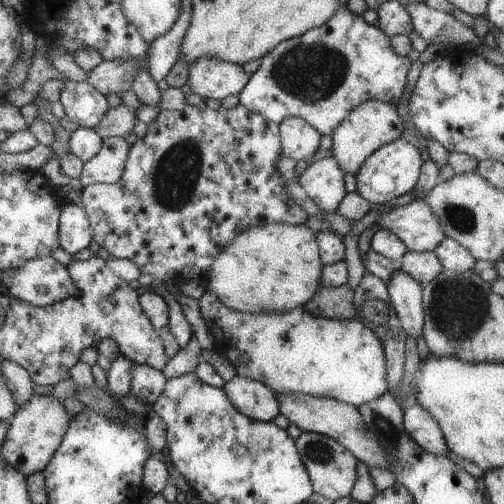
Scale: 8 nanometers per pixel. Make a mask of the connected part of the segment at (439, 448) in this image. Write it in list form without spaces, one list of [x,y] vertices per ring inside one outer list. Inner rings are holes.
[[[419,403],[403,410],[404,431],[425,452],[434,455],[447,455],[442,430],[436,420]]]

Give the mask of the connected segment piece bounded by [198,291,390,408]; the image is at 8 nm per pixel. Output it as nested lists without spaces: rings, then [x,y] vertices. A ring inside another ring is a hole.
[[[209,291],[199,300],[202,318],[206,321],[210,336],[214,337],[214,349],[234,365],[236,375],[260,382],[276,394],[288,392],[327,397],[356,408],[389,393],[384,348],[371,328],[356,318],[336,321],[314,317],[302,307],[286,313],[242,313],[221,304]]]

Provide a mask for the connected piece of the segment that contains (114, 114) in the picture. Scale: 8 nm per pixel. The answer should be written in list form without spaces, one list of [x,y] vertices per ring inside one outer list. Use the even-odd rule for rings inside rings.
[[[122,104],[110,108],[94,130],[103,140],[107,137],[126,138],[134,131],[137,122],[135,110]]]

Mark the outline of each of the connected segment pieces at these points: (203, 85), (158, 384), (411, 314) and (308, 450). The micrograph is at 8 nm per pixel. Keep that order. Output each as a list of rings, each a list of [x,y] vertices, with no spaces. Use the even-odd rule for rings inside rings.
[[[204,58],[190,67],[189,72],[187,85],[190,86],[193,94],[205,101],[211,98],[222,101],[228,96],[238,95],[249,82],[249,76],[242,67],[215,59]]]
[[[135,364],[135,368],[131,369],[130,395],[139,398],[146,405],[153,405],[164,392],[166,382],[166,376],[161,371]]]
[[[402,270],[394,272],[390,283],[386,284],[390,308],[399,319],[404,333],[418,339],[425,324],[422,286]]]
[[[306,432],[300,434],[295,446],[309,475],[314,493],[333,501],[351,494],[356,481],[358,461],[346,448],[332,438]]]

